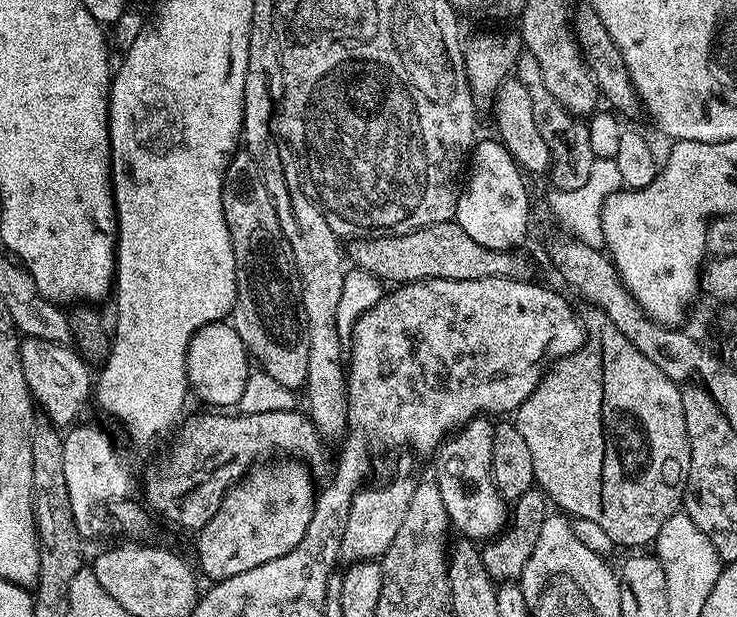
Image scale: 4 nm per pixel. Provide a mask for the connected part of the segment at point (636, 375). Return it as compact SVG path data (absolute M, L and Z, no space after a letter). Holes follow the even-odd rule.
M591 306L585 307L585 309L584 316L582 312L582 323L586 329L586 343L584 347L580 348L572 356L565 356L557 359L555 361L557 364L554 365L549 372L547 369L547 371L543 373L540 385L530 394L530 398L526 398L526 402L522 402L520 407L516 409L514 413L514 423L518 430L518 434L522 434L526 446L530 449L530 462L534 462L536 484L544 491L544 494L548 497L549 501L551 501L555 507L557 504L557 506L560 507L557 509L563 510L569 517L590 519L591 521L598 523L599 526L602 526L606 534L610 536L616 546L622 546L622 544L625 544L626 547L632 548L628 550L636 550L639 549L636 548L639 544L651 545L653 541L655 541L657 534L662 530L662 522L666 522L666 518L670 518L676 512L681 511L684 503L684 483L688 480L688 471L690 470L690 446L688 445L688 435L686 434L686 414L682 414L682 388L677 381L666 378L666 374L662 374L662 370L658 370L658 366L654 366L654 362L650 362L650 358L646 358L646 354L642 354L642 350L638 350L638 346L631 344L626 336L618 330L618 326L614 326L614 322L610 322L610 318L606 313L601 312L599 308L593 308ZM595 396L597 396L600 401L598 401L593 408L588 408L588 400L594 399Z

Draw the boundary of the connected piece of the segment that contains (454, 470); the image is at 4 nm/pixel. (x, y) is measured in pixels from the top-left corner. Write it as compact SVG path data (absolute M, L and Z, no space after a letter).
M481 414L467 427L455 429L435 453L434 482L442 494L451 527L473 542L487 542L500 535L506 527L510 512L492 481L492 451L496 424Z

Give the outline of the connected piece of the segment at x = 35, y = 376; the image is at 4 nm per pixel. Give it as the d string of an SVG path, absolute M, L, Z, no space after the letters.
M30 336L21 339L20 361L22 374L26 378L28 389L32 391L32 399L39 407L40 404L44 407L45 414L49 416L45 417L60 430L75 425L81 419L80 411L87 400L89 403L90 393L94 388L94 380L91 375L88 377L89 365L84 357L75 347L54 344L49 340L39 340Z

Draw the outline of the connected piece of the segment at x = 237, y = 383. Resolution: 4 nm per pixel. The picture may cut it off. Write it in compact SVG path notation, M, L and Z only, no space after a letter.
M217 322L200 328L188 347L188 387L200 400L213 404L213 409L228 410L242 398L250 373L250 357L242 338L232 329L231 323Z

